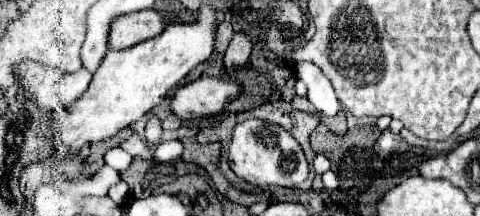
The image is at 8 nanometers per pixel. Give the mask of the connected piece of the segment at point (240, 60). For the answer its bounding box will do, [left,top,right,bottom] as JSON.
[223,33,253,71]

